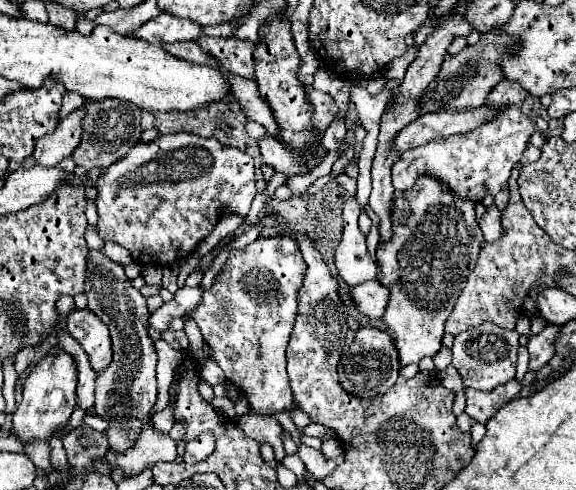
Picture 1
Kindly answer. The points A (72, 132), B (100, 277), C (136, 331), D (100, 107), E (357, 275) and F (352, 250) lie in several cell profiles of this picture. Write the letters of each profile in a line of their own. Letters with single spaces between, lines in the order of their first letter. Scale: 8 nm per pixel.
A
B C
D
E F

